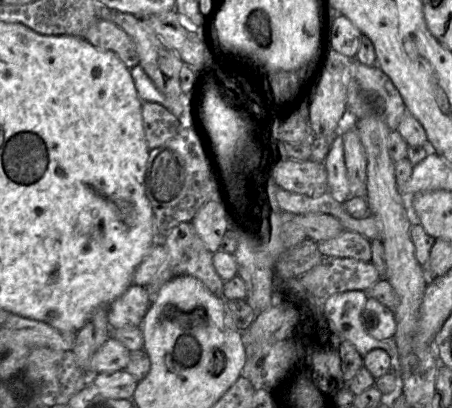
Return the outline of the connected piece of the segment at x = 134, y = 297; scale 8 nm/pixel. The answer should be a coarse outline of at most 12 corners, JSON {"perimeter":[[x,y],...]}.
{"perimeter":[[131,285],[107,308],[110,328],[140,327],[147,288]]}

